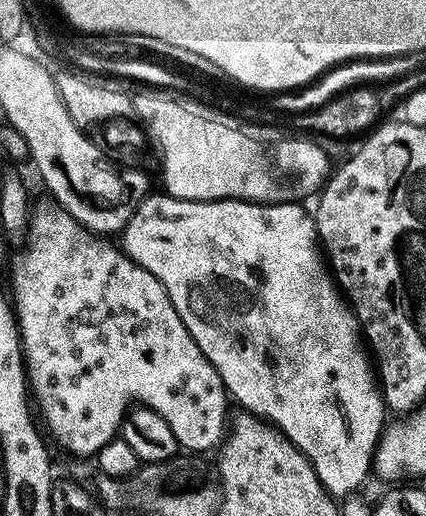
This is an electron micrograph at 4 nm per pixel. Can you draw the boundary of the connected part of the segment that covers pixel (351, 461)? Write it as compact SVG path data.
M164 191L150 192L148 197L142 198L136 211L131 215L124 232L120 234L119 244L125 254L139 267L151 271L159 283L167 291L171 303L175 303L175 311L179 311L179 319L183 319L183 327L195 339L199 351L207 355L211 367L223 379L225 391L234 402L241 404L240 408L247 413L253 413L262 421L274 425L276 429L315 467L315 475L323 483L323 487L332 493L334 498L342 499L348 493L353 493L365 481L365 476L370 476L373 464L373 452L377 450L377 440L387 424L387 410L385 399L379 388L379 378L375 372L374 362L367 352L366 342L357 317L349 308L338 284L333 280L327 268L326 258L319 248L317 239L317 226L314 218L309 217L301 210L300 204L272 204L262 205L256 201L184 201L175 199Z

